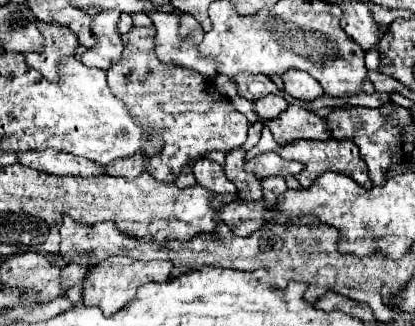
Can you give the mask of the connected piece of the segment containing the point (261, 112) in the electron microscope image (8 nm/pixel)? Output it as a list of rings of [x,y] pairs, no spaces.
[[[267,95],[259,101],[255,101],[253,105],[255,105],[255,113],[261,119],[275,119],[281,111],[287,109],[287,101],[281,95]]]

